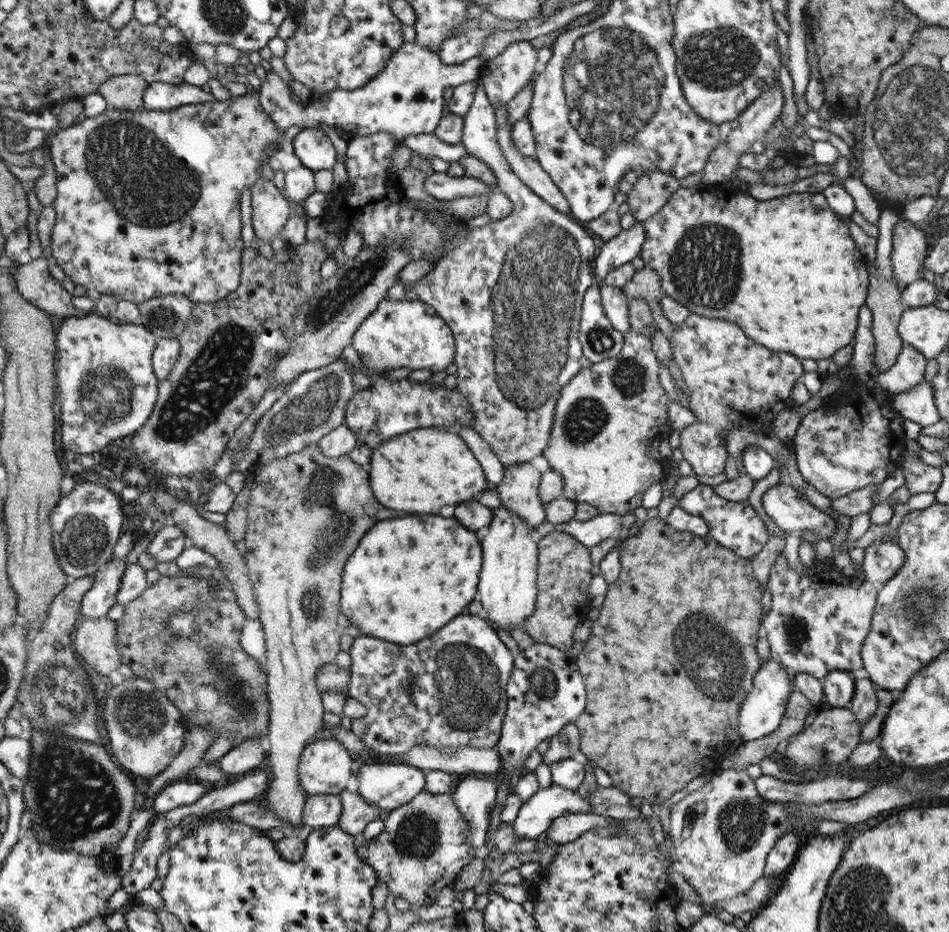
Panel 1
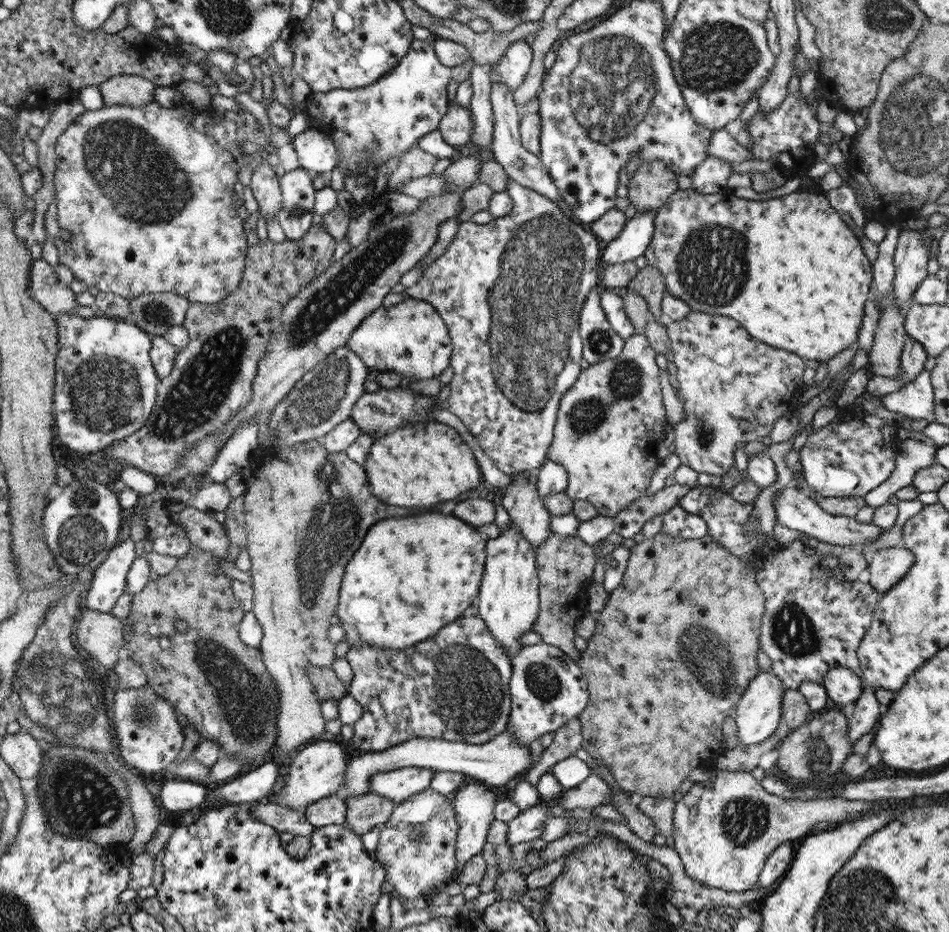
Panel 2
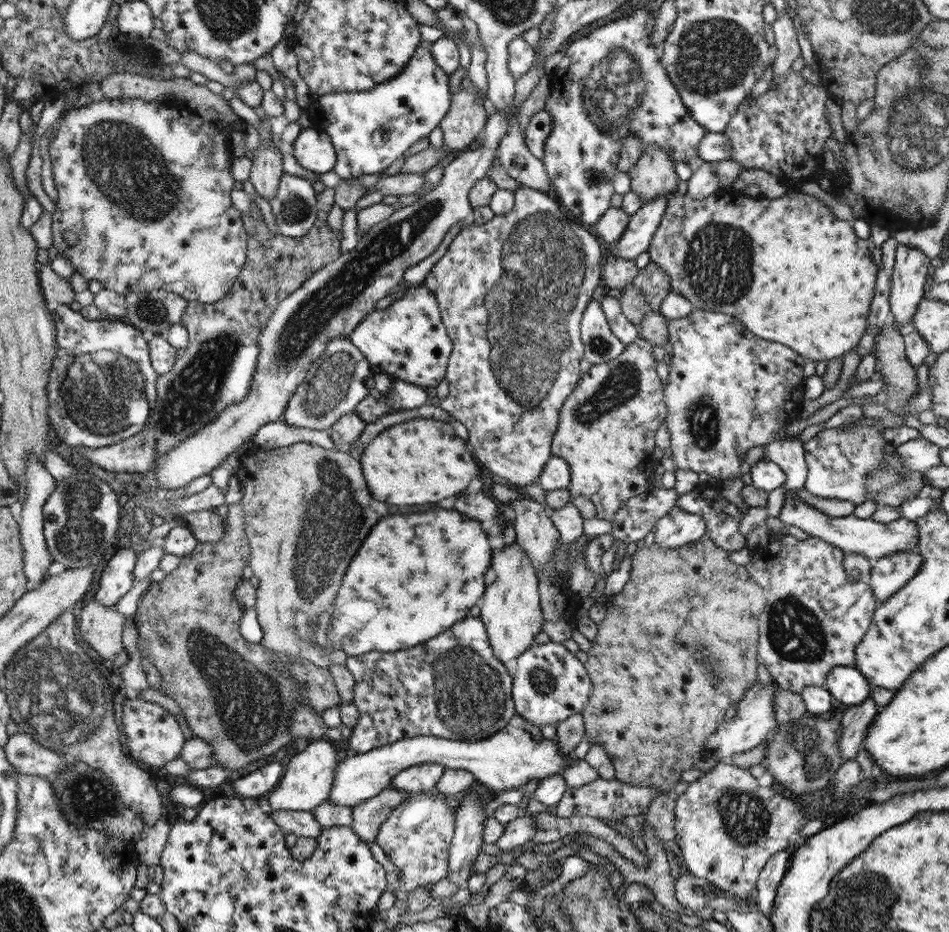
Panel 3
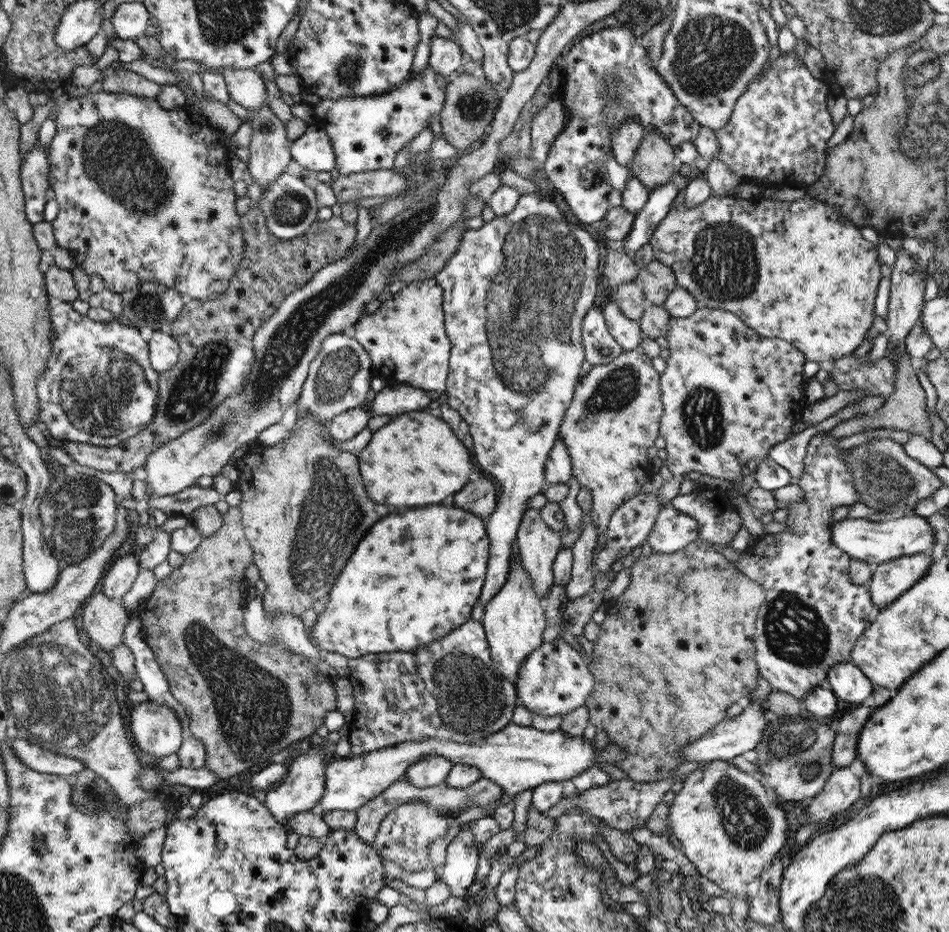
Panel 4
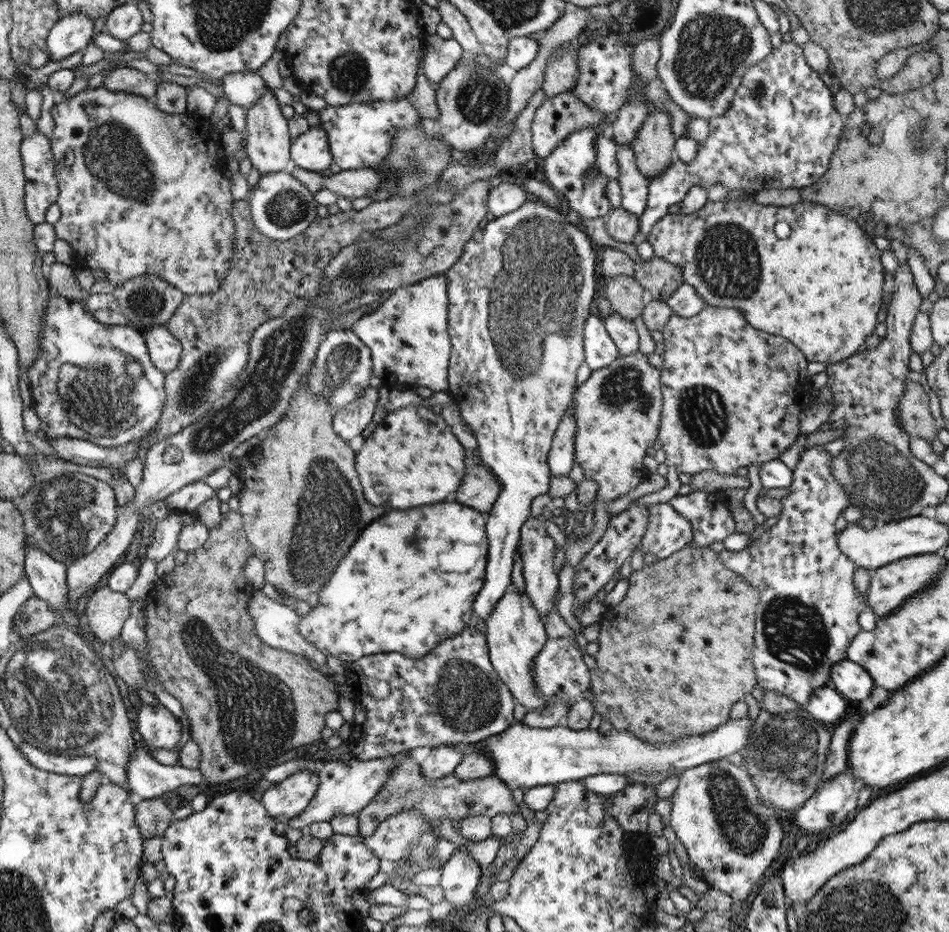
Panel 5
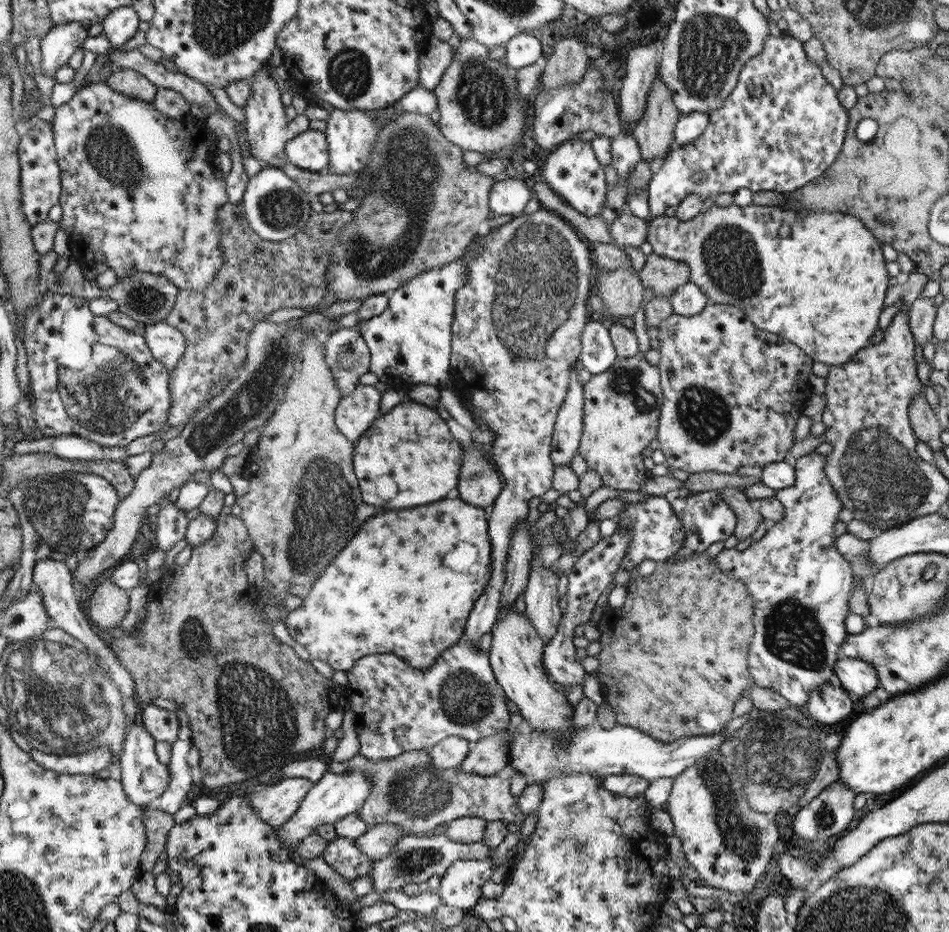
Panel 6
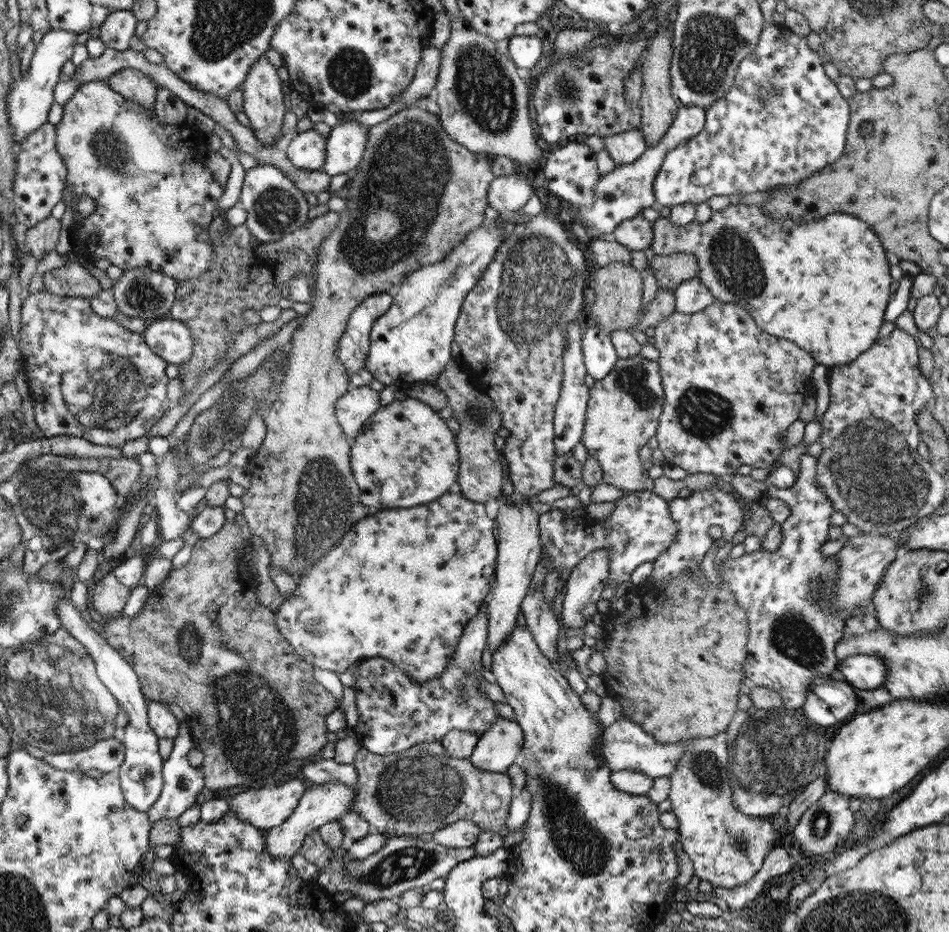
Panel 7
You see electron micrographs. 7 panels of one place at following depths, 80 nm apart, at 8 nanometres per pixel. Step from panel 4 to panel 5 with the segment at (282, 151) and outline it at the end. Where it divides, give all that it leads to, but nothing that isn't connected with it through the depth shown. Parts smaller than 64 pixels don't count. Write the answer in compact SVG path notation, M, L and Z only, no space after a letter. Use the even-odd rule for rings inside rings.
M267 87L262 98L247 113L247 130L245 131L245 150L252 166L264 176L265 173L283 171L290 162L289 124L280 112L280 106L274 98L273 91Z

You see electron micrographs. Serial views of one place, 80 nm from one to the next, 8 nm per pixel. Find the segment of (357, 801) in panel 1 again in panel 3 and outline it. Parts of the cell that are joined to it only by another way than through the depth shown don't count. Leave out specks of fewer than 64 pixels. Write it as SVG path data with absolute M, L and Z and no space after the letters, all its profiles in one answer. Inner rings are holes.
M386 788L376 796L366 799L363 803L353 806L353 830L366 843L372 845L377 840L381 825L402 801L412 796L412 793L397 788Z

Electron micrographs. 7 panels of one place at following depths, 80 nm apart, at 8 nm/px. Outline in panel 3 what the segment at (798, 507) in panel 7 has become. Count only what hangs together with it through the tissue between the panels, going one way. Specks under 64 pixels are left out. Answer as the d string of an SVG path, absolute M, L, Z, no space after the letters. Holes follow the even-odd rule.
M848 426L848 428L828 428L819 432L812 444L805 445L807 479L804 488L814 496L854 502L857 506L867 502L867 475L879 470L885 458L885 449L891 447L891 444L882 438L881 429L879 426ZM773 534L769 543L766 546L758 547L753 550L753 557L751 562L745 567L747 568L748 574L765 590L767 594L767 601L765 609L759 616L758 621L758 632L759 640L757 646L757 656L760 659L758 662L765 664L773 678L775 688L784 689L793 693L801 693L802 689L807 686L824 686L826 682L826 677L828 673L835 666L856 666L855 650L858 643L862 641L864 635L866 635L867 630L870 628L872 623L872 617L876 607L878 605L878 600L873 594L870 593L870 589L865 583L853 583L848 580L846 576L843 560L845 557L845 552L832 546L828 542L824 542L821 538L817 536L812 536L808 534L808 539L797 539L792 535L783 534Z

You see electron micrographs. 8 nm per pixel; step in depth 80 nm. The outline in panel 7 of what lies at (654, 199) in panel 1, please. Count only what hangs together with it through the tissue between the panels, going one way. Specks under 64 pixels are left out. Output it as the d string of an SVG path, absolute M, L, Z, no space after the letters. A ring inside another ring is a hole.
M670 30L662 32L650 43L643 62L643 85L639 107L641 109L641 124L638 128L643 134L646 146L656 146L667 128L674 122L679 106L671 95L671 80L669 66L673 53L672 34Z

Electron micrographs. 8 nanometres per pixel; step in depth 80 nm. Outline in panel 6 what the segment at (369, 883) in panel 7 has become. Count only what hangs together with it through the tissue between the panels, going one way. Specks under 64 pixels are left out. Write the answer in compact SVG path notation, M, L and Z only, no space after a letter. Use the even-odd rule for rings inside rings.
M406 835L398 840L398 845L394 847L394 851L390 852L388 857L374 862L370 873L364 878L375 880L372 891L383 893L388 889L403 890L406 884L412 884L412 882L414 884L427 882L433 876L442 878L448 868L458 860L488 860L492 851L482 841L472 844L458 844L458 842L450 842L450 839L444 838L442 835Z

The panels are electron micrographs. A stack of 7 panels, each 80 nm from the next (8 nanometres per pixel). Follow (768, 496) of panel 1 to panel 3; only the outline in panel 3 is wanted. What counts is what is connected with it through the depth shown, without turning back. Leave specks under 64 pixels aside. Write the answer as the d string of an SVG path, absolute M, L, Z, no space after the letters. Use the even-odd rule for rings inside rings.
M785 498L784 506L779 513L779 519L784 525L796 526L796 528L800 528L800 530L804 530L807 534L821 538L824 542L830 543L845 553L864 555L866 558L872 560L872 562L889 554L905 550L915 550L917 548L917 523L916 521L912 522L906 519L906 517L887 522L886 524L876 522L872 518L858 518L853 514L850 516L833 517L824 514L802 500Z

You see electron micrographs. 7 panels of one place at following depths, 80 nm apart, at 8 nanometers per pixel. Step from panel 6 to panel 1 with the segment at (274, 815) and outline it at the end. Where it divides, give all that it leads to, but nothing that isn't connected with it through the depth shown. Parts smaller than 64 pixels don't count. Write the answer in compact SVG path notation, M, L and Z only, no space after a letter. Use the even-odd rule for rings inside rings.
M319 736L312 740L301 754L298 774L301 779L301 787L305 790L307 798L314 795L338 795L346 788L346 782L350 780L355 769L356 759L343 743L326 736Z

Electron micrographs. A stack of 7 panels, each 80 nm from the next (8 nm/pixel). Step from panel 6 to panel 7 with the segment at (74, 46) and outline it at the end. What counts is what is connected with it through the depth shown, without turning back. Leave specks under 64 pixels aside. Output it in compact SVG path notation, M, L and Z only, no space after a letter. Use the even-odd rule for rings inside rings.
M52 30L35 46L30 70L25 79L15 81L9 92L9 121L14 125L15 141L19 144L48 120L48 111L54 104L54 85L59 81L63 64L72 58L76 46L76 33L69 30Z

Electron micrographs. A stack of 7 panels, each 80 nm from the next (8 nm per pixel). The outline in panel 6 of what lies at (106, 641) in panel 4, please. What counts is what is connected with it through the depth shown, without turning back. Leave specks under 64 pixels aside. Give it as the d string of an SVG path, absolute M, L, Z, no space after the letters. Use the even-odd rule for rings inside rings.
M105 576L89 598L86 612L100 630L111 632L124 620L129 609L130 590L124 590Z

